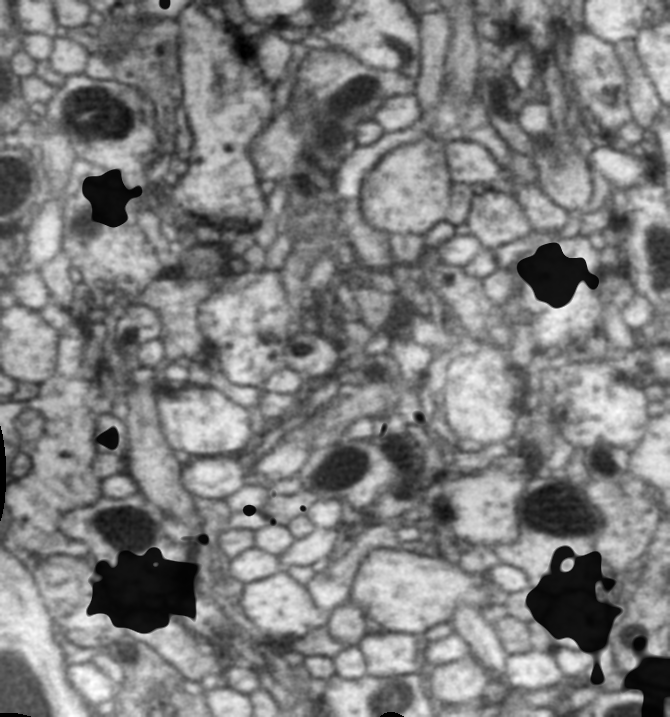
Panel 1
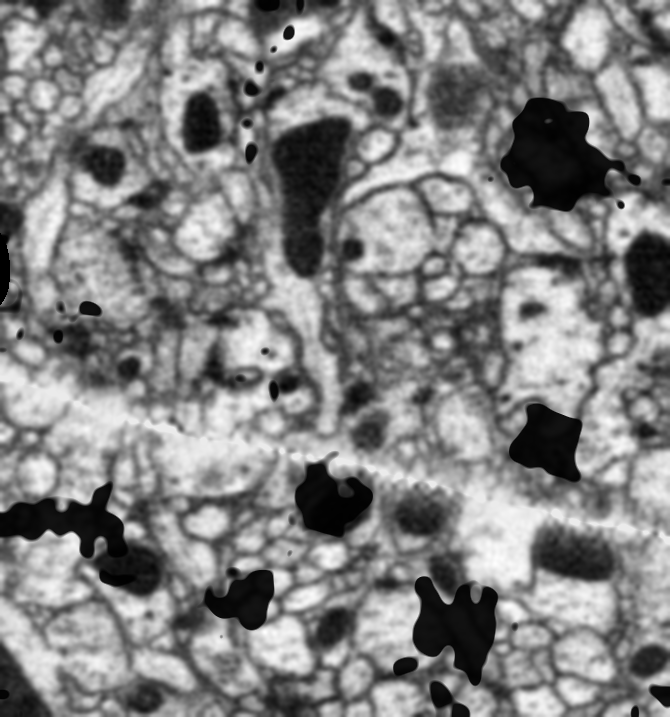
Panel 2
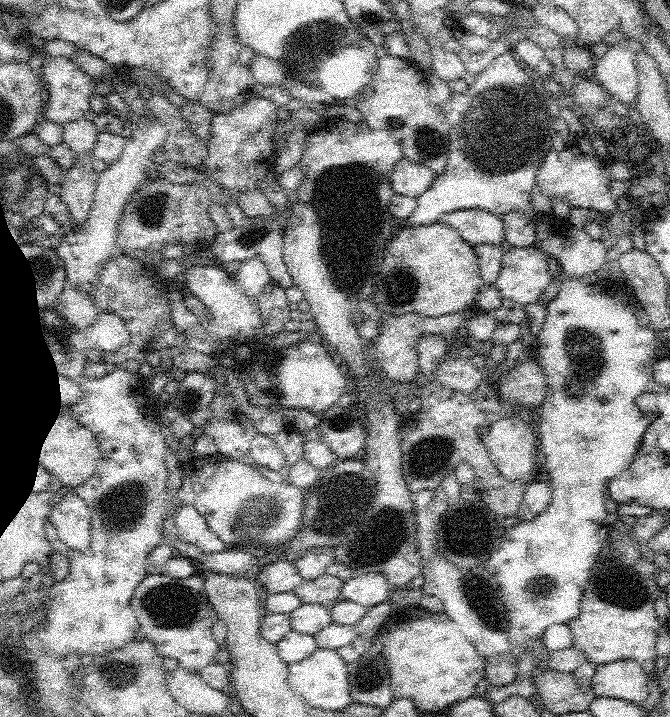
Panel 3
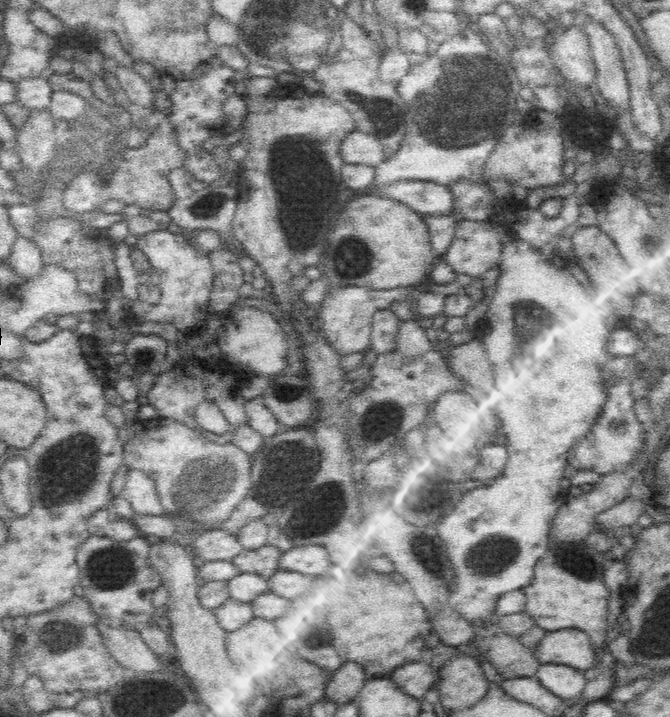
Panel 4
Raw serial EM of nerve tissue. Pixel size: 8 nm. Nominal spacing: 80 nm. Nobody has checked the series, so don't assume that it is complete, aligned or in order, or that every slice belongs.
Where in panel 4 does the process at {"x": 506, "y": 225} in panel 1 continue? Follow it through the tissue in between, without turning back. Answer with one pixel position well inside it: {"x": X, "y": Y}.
{"x": 475, "y": 249}

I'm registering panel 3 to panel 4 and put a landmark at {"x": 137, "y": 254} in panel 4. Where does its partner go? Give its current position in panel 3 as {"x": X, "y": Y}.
{"x": 185, "y": 291}

